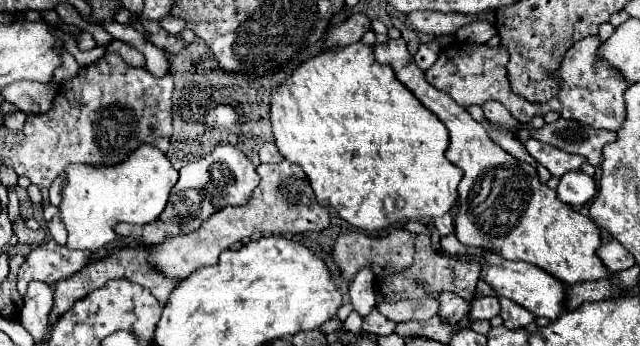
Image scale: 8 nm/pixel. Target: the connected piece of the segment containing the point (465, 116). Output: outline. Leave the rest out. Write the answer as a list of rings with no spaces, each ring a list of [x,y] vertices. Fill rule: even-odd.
[[[403,38],[389,40],[383,46],[375,44],[375,58],[381,64],[389,64],[397,80],[405,84],[449,130],[449,148],[445,156],[463,170],[463,180],[459,182],[459,212],[455,220],[459,242],[465,246],[489,248],[507,260],[535,264],[565,284],[611,276],[597,256],[597,248],[601,246],[597,224],[575,212],[571,206],[559,202],[555,190],[539,182],[535,166],[507,154],[501,146],[489,140],[485,128],[475,122],[463,106],[435,90],[407,52]]]

